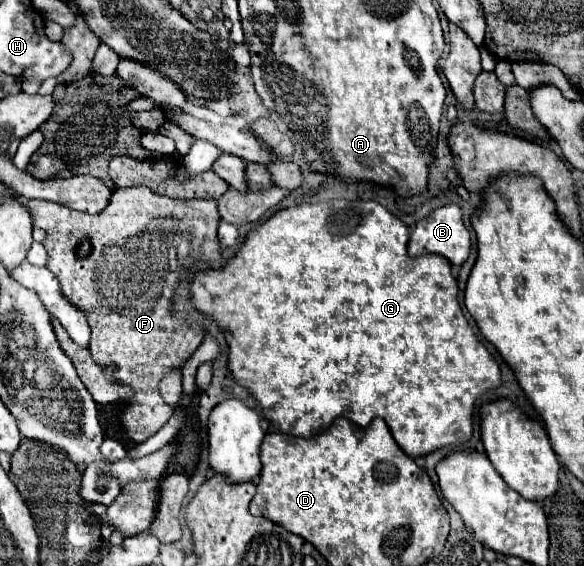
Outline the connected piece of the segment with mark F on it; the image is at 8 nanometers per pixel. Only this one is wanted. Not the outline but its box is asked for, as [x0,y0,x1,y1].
[22,187,222,443]

